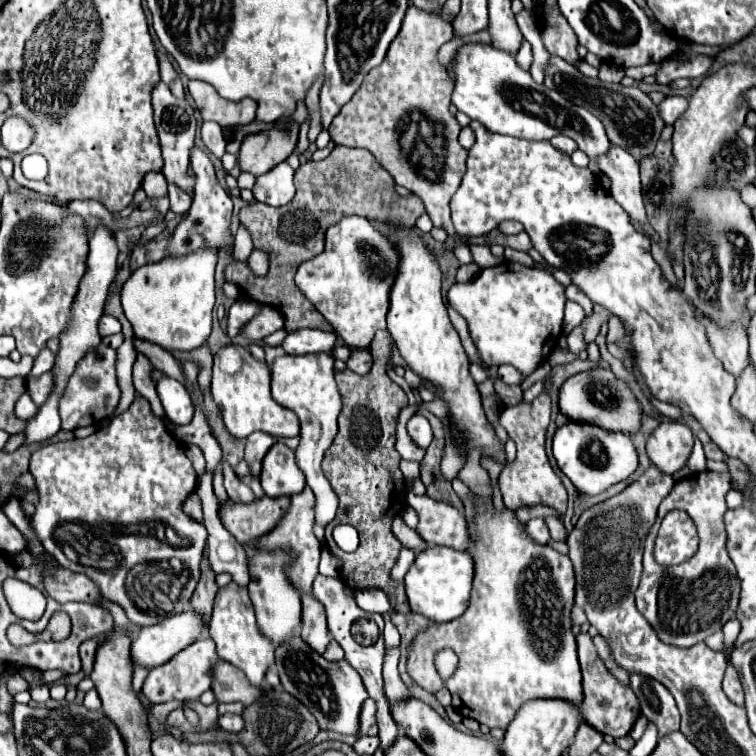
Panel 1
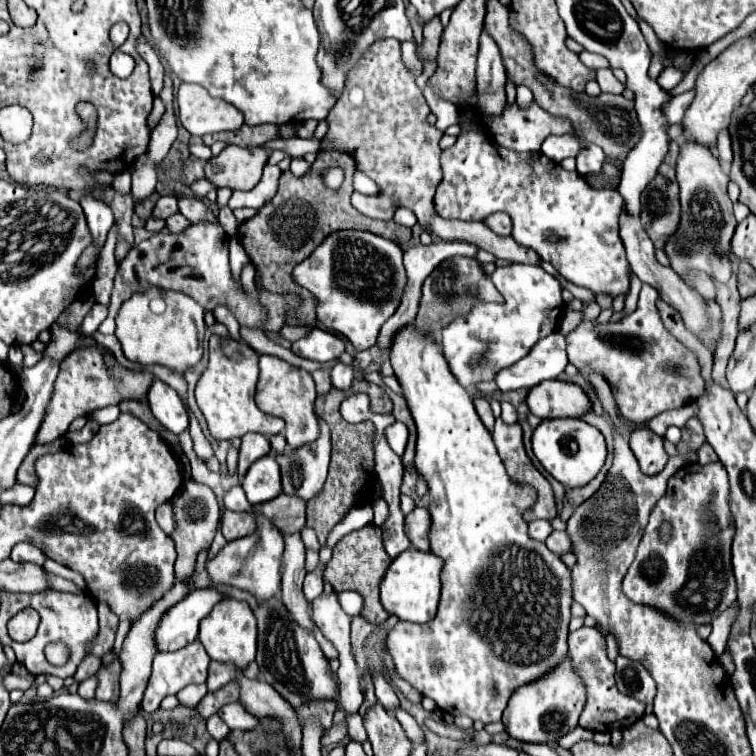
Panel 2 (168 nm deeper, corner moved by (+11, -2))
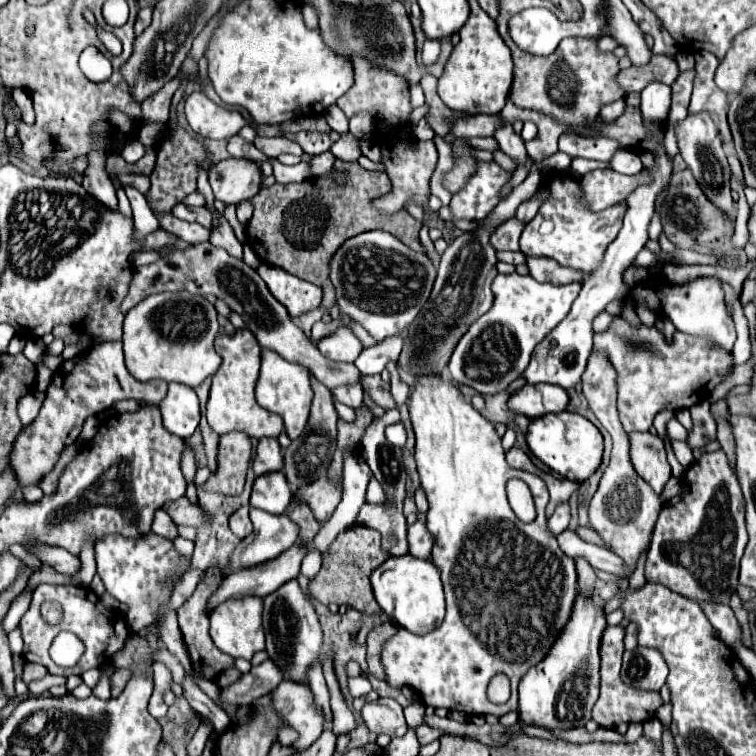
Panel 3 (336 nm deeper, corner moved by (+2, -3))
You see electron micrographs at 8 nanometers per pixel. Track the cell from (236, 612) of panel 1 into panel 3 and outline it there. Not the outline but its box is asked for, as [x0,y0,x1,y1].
[210,596,264,660]

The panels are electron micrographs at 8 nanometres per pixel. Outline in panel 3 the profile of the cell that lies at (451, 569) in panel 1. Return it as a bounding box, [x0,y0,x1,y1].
[370,554,444,634]

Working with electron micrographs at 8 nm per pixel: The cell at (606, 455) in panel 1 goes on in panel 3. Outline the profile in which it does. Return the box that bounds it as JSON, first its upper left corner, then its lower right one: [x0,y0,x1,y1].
[526,412,602,482]

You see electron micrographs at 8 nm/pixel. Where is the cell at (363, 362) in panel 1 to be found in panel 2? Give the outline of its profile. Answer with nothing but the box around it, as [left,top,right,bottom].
[331,363,355,389]

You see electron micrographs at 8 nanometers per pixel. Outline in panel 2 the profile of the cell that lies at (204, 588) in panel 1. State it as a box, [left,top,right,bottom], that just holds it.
[171,481,219,583]

